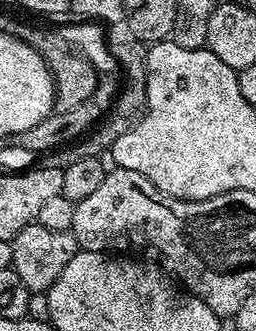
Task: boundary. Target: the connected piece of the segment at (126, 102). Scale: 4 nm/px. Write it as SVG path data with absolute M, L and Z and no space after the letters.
M113 34L108 38L109 49L115 55L117 65L120 67L123 80L120 92L117 94L116 100L113 102L112 108L106 113L101 124L90 130L88 135L80 138L73 144L66 147L59 147L46 154L40 160L40 167L53 167L56 170L70 170L71 166L97 157L103 153L108 154L120 136L131 131L138 123L139 119L145 113L146 105L146 67L145 67L145 51L146 44L137 40L130 35L119 36Z

